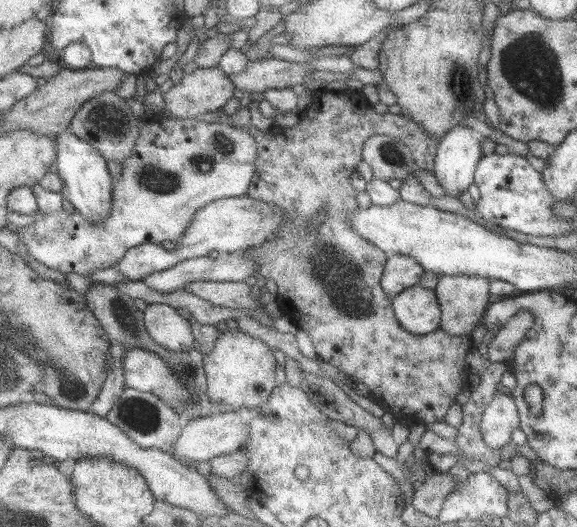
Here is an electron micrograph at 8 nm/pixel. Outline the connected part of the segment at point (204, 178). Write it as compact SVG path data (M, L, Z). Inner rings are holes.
M167 114L160 123L146 120L132 156L124 162L123 174L115 183L110 216L90 221L77 209L72 213L63 210L54 214L39 211L36 220L22 227L18 236L28 248L29 255L39 264L62 273L76 272L89 277L94 270L116 268L126 251L136 245L154 243L158 247L165 240L177 242L191 226L196 213L207 204L224 197L246 196L255 180L257 160L259 144L256 137L244 127L216 120L208 123L196 117L171 119Z

